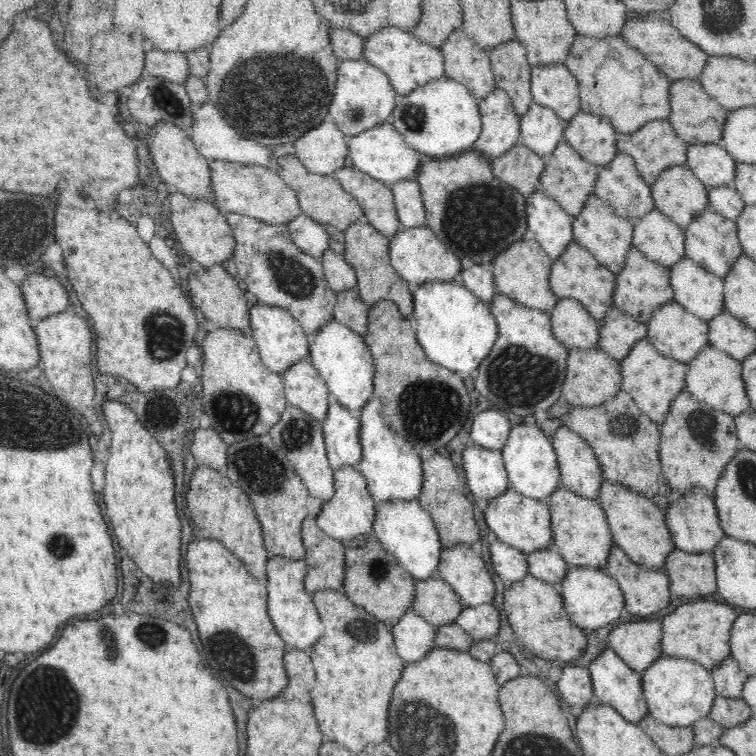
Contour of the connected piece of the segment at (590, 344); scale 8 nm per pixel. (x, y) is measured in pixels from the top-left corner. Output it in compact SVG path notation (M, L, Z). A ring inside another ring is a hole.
M557 298L549 310L554 335L568 350L592 349L598 345L598 321L572 298Z

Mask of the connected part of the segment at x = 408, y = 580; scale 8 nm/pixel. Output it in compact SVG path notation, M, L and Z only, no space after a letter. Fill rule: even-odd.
M370 533L352 537L341 544L345 554L344 577L341 580L343 592L354 604L391 628L400 620L402 613L412 610L413 576Z

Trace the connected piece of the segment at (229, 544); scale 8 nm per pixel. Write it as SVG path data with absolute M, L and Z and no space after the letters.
M210 470L206 486L190 486L186 494L190 518L204 534L220 541L250 573L260 581L265 580L265 565L270 557L261 534L261 522L257 519L252 503L242 489L234 485L224 471Z

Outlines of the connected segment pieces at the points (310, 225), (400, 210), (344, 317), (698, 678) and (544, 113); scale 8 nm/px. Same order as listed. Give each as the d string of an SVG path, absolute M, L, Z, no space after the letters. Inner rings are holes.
M306 214L294 216L286 228L294 244L307 252L308 256L320 259L324 250L329 249L329 236L325 225L321 225Z
M416 179L400 180L390 185L393 194L393 206L402 228L416 228L426 225L425 208L420 192L420 183Z
M355 288L336 294L333 315L336 321L345 324L362 337L368 324L369 306Z
M662 654L641 673L641 687L648 712L672 727L692 727L699 718L708 716L715 692L712 673L696 660Z
M533 102L529 105L528 112L520 115L519 142L538 156L548 158L563 141L564 126L565 121L562 121L554 110L540 105L538 102Z

